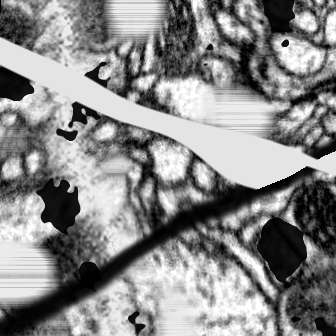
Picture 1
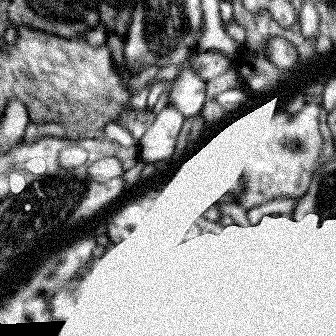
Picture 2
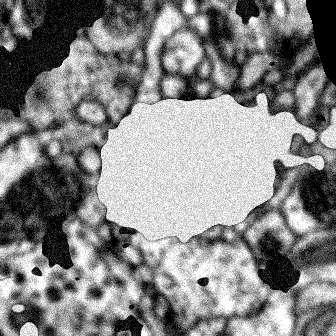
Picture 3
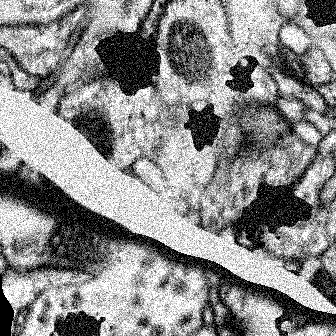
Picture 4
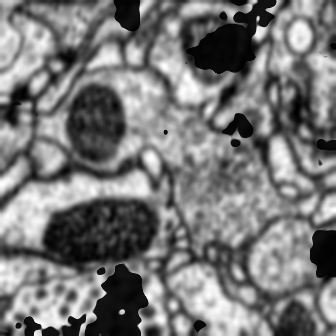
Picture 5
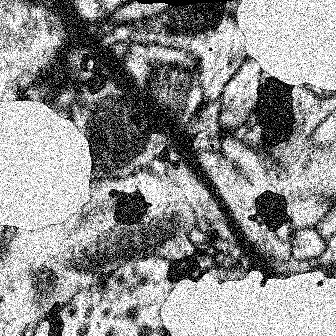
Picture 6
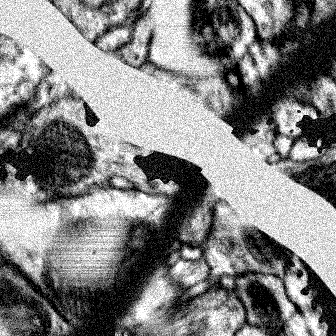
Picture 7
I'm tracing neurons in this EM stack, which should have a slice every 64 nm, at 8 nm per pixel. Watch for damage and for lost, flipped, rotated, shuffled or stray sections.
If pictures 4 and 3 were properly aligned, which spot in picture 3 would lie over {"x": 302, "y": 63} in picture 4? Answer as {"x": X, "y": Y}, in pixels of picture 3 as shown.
{"x": 234, "y": 22}

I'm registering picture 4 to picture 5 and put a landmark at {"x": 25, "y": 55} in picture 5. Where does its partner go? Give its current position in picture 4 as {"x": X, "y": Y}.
{"x": 0, "y": 78}

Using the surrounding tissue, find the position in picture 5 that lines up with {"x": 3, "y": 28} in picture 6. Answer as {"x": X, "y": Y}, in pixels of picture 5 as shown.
{"x": 24, "y": 39}

